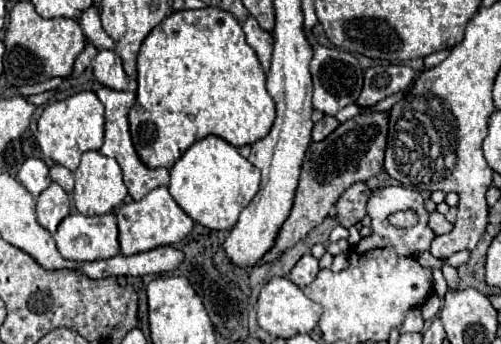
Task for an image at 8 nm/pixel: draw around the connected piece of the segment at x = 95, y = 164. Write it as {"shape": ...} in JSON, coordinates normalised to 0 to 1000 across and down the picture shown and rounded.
{"shape":[[[174,439],[174,445],[166,445],[162,474],[146,503],[150,503],[146,578],[150,578],[154,613],[162,625],[210,625],[210,619],[222,619],[253,573],[253,544],[246,532],[242,485],[226,456],[210,456],[198,439]]]}

